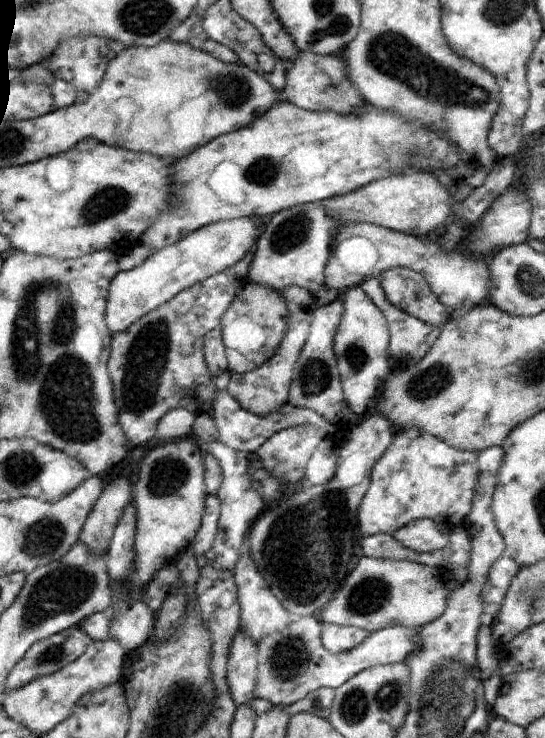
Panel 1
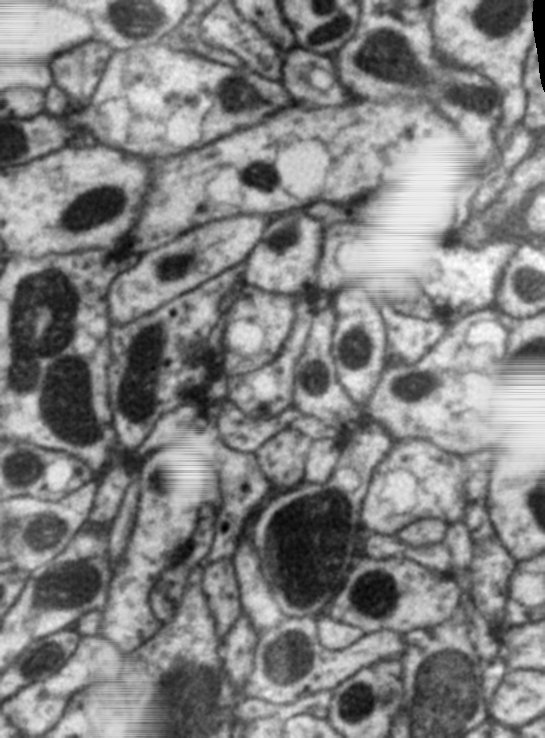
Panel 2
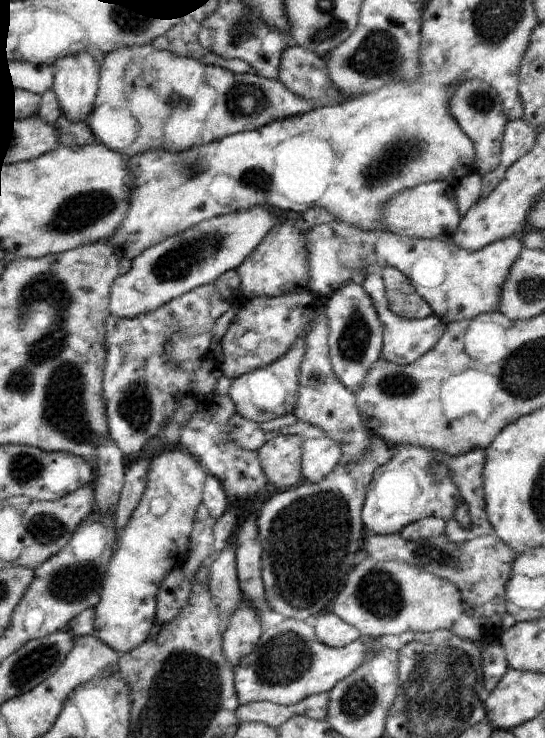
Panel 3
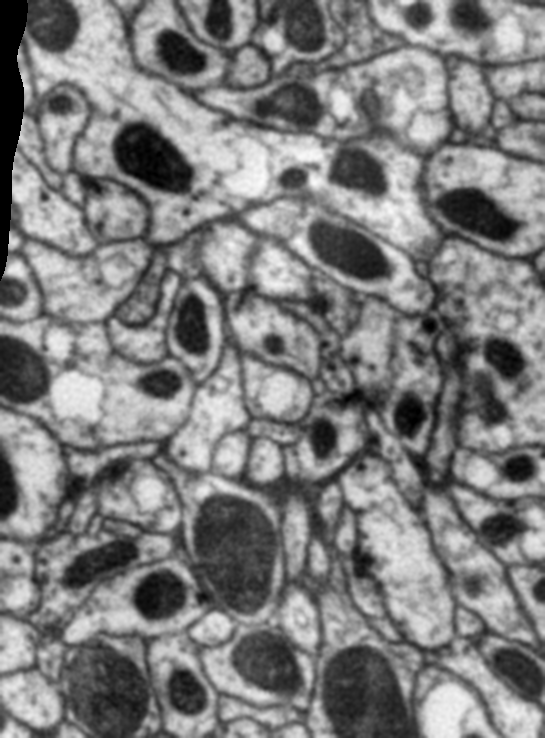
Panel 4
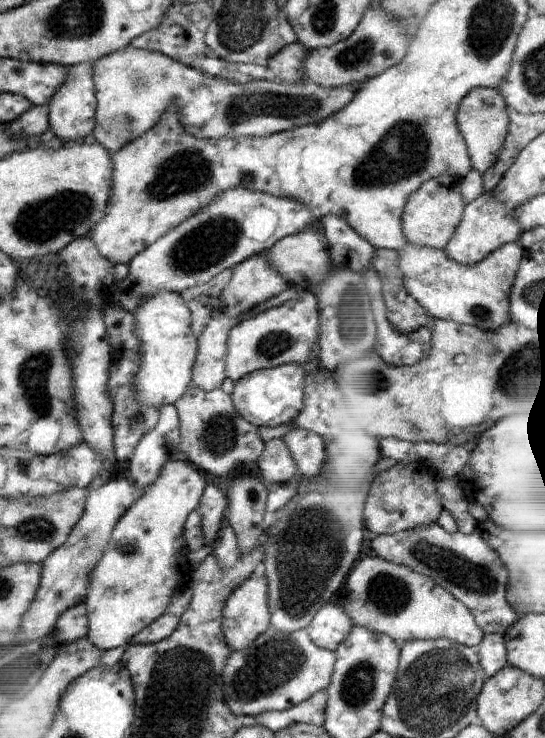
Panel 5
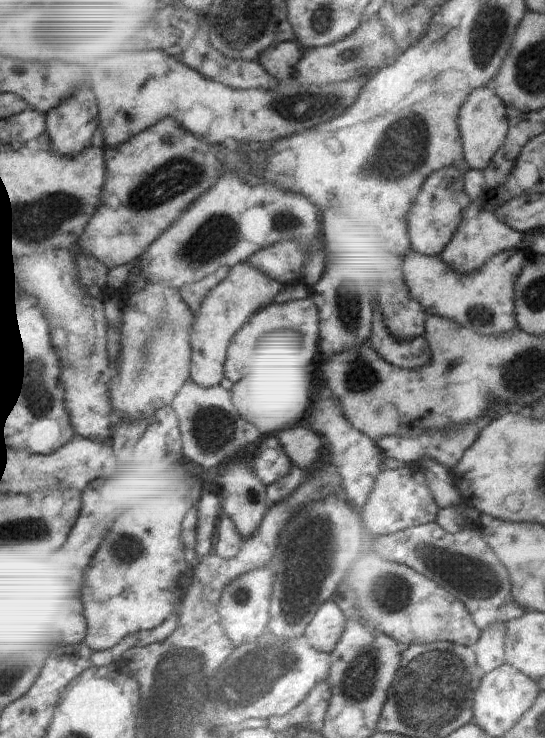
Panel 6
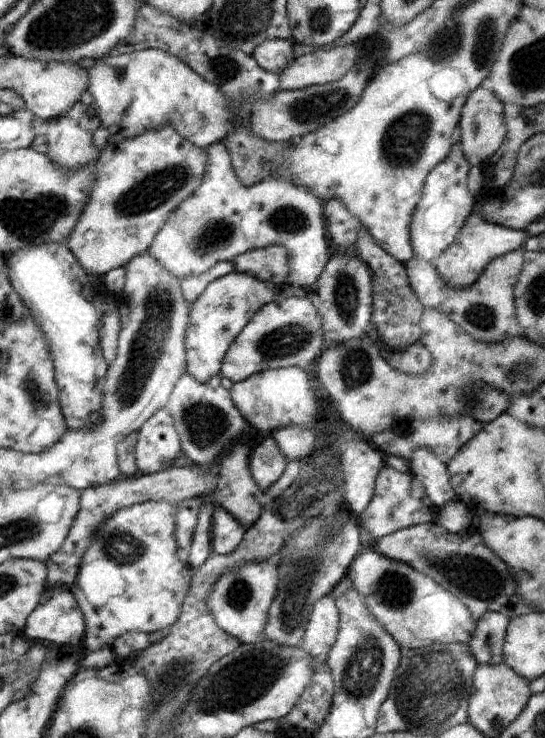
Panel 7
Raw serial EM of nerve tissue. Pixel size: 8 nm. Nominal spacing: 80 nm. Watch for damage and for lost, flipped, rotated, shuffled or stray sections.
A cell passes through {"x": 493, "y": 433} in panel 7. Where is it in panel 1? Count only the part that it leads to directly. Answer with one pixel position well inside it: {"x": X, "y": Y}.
{"x": 542, "y": 503}

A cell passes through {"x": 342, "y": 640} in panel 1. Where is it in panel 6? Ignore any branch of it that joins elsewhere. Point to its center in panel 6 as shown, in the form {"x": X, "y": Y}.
{"x": 325, "y": 632}

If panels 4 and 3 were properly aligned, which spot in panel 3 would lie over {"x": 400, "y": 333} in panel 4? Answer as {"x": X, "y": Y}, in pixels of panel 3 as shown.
{"x": 144, "y": 333}

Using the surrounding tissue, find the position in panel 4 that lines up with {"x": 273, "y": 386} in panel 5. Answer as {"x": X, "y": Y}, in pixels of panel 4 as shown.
{"x": 271, "y": 386}

